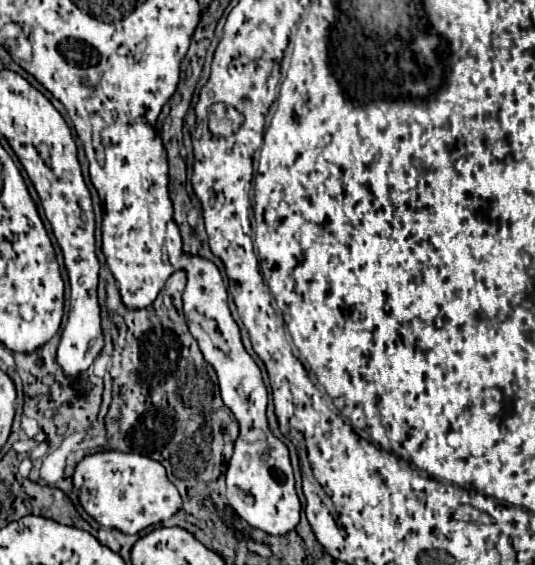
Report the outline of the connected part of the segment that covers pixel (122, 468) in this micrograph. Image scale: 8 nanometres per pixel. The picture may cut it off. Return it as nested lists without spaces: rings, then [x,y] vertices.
[[[101,451],[83,457],[75,467],[73,487],[77,489],[81,507],[97,523],[129,535],[169,519],[181,507],[179,491],[167,479],[165,467],[159,461],[139,453]]]

